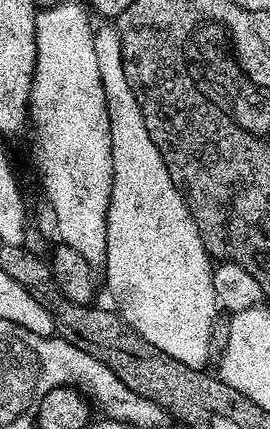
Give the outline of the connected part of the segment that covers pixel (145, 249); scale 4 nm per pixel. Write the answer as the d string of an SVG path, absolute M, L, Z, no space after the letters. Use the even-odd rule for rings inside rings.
M111 26L111 28L98 29L95 32L95 49L97 50L97 66L101 70L101 82L103 83L105 98L107 99L107 113L111 123L111 157L113 158L113 186L111 187L111 201L107 207L108 248L105 265L107 284L115 291L115 296L119 299L117 308L124 322L129 326L133 326L133 330L137 330L137 334L141 334L141 338L145 338L145 342L157 346L157 350L169 354L169 358L177 358L177 362L185 362L185 366L200 370L206 369L209 364L209 330L213 326L217 315L217 301L213 290L213 278L211 277L213 271L212 257L207 255L207 248L203 244L201 234L193 222L191 211L187 209L187 203L183 200L182 192L176 188L173 178L169 174L169 170L165 166L157 146L153 142L153 138L149 138L149 130L145 130L145 118L141 114L141 106L137 106L137 98L129 86L129 78L125 78L125 66L121 56L121 38L119 37L118 27Z

